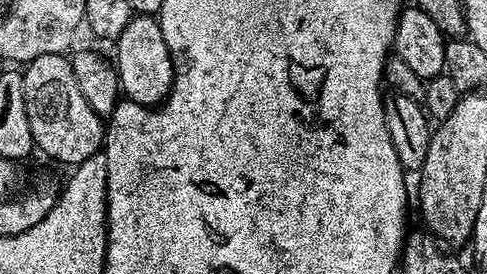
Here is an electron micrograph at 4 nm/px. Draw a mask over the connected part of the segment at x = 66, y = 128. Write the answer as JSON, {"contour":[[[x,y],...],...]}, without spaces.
{"contour":[[[62,54],[38,56],[23,67],[22,73],[26,116],[30,116],[35,149],[67,168],[74,168],[82,164],[82,160],[90,160],[90,156],[101,153],[106,122],[86,104],[86,96],[82,96],[82,88],[78,88],[78,79],[74,76],[71,57]]]}

